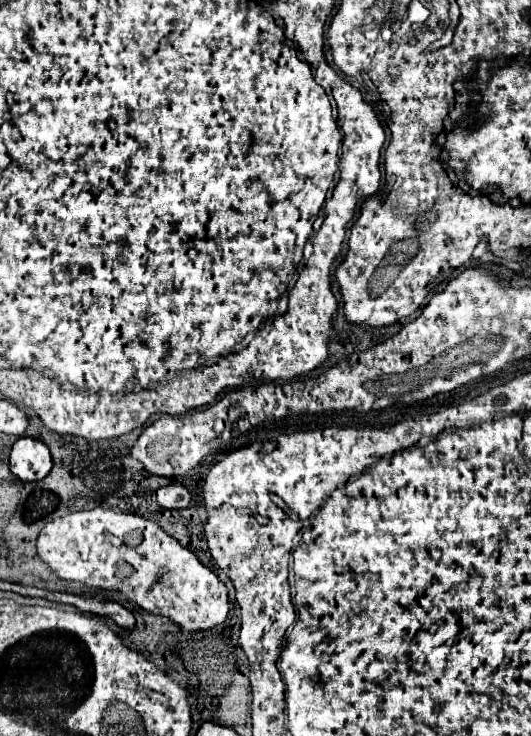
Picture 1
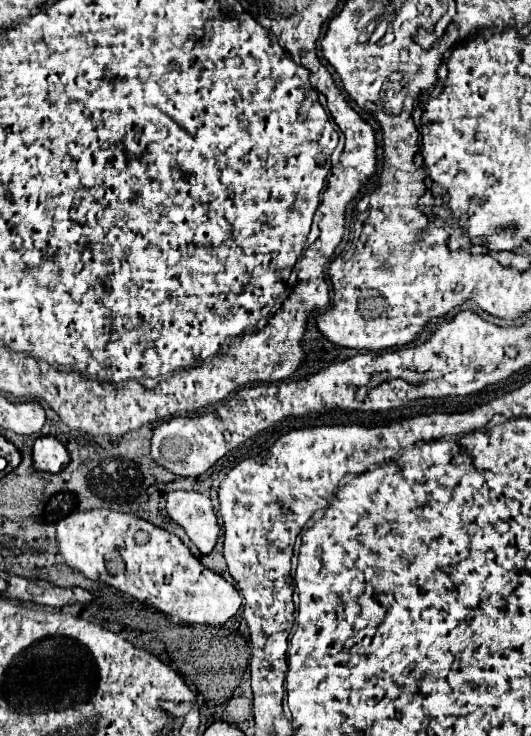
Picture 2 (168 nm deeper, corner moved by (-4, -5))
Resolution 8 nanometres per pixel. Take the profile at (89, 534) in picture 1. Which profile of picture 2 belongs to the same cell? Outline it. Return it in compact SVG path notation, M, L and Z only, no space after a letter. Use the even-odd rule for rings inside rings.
M116 510L76 512L58 522L58 552L66 566L90 580L114 586L124 594L188 624L222 626L242 606L238 590L214 574L182 544L182 540L154 524Z

